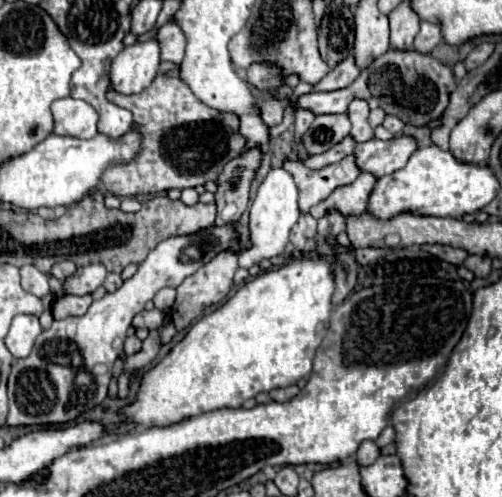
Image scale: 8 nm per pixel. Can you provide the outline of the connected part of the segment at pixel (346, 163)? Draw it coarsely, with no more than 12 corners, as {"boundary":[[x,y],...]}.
{"boundary":[[350,154],[310,170],[304,160],[282,164],[300,190],[300,210],[326,200],[362,172]]}

